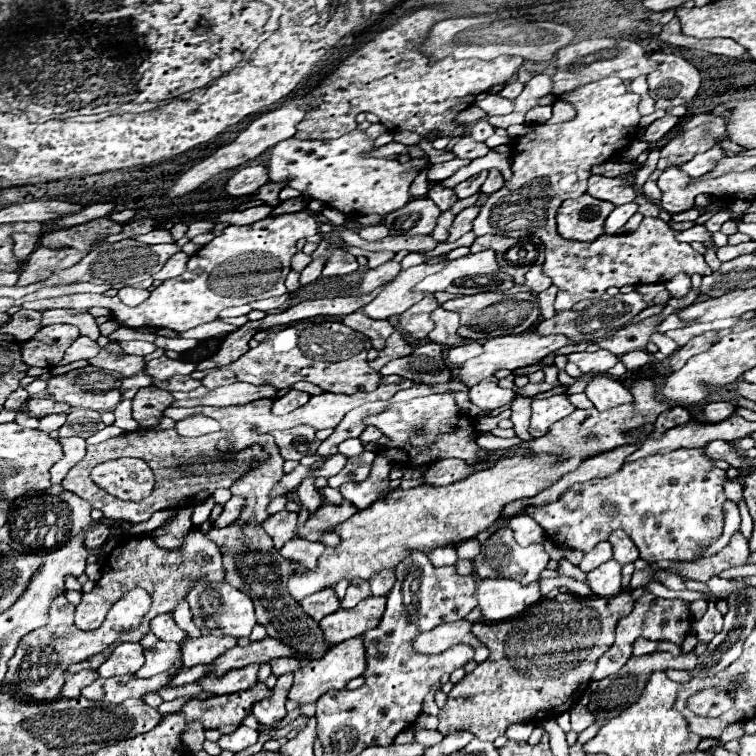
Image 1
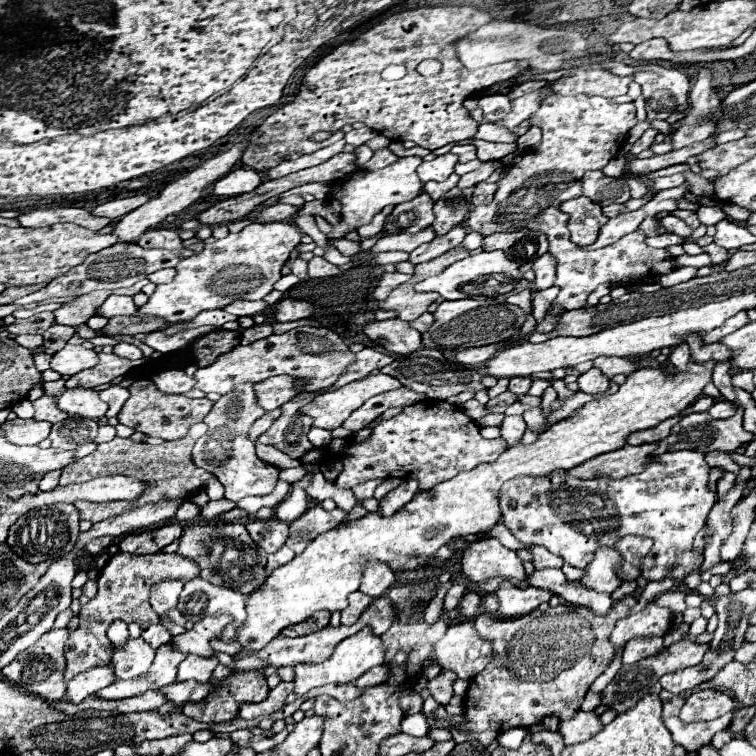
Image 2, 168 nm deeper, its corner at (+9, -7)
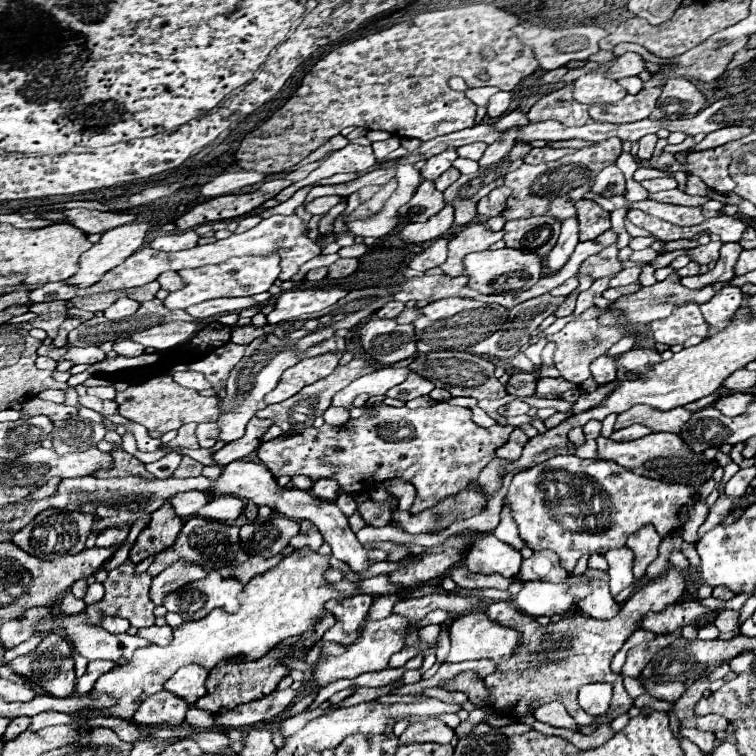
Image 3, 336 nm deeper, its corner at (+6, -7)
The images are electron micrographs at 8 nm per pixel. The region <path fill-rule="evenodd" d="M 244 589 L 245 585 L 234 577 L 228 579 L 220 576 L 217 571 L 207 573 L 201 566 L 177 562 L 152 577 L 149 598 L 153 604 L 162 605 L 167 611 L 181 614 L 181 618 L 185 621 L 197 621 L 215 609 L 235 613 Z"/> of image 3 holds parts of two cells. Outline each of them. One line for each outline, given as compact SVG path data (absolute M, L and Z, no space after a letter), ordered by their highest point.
M177 562L157 576L152 577L149 598L153 601L153 604L163 605L165 597L168 597L171 592L183 588L189 582L201 580L207 574L207 571L201 566Z
M211 571L201 580L194 580L165 597L162 606L169 612L181 614L185 621L197 621L215 609L235 613L245 585L236 578L220 576Z

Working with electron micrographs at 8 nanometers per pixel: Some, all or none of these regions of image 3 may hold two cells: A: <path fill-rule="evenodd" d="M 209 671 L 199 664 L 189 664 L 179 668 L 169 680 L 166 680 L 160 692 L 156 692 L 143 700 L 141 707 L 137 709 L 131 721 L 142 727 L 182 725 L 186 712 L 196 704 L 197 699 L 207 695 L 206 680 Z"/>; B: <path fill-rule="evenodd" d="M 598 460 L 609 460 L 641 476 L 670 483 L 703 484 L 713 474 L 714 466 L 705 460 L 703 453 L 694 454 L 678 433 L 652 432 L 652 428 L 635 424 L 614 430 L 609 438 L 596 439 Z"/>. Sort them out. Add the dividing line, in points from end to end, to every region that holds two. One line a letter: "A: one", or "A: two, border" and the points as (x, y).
A: two, border (162, 689), (164, 688), (179, 695), (189, 707)
B: two, border (652, 432), (643, 437), (625, 441), (616, 441), (609, 437)

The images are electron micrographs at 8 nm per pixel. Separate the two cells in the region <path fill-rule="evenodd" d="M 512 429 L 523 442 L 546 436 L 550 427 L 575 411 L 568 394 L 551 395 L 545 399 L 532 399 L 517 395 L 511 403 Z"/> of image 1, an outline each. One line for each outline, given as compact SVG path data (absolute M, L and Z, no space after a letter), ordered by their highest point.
M558 394L545 399L533 399L531 410L528 431L533 438L540 438L549 433L554 423L571 415L575 406L570 403L568 394Z
M517 395L515 399L512 398L511 416L512 429L515 430L516 436L522 439L523 442L532 441L534 438L528 431L530 425L530 418L532 415L531 404L533 399L529 396Z

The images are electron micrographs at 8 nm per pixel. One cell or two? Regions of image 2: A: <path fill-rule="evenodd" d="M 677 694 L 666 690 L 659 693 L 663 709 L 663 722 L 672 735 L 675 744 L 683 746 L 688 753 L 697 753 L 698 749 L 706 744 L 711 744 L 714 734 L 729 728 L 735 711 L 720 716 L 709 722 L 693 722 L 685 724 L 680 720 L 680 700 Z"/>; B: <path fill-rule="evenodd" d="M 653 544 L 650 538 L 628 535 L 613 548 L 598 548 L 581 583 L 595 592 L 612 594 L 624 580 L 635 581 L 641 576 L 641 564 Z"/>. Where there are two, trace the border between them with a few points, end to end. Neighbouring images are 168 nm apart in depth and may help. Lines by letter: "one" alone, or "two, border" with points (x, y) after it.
A: one
B: two, border (613, 548), (621, 553), (622, 562), (618, 572), (623, 580)

